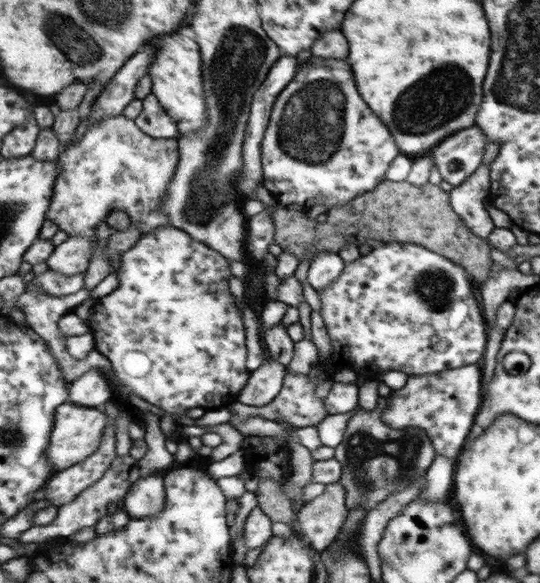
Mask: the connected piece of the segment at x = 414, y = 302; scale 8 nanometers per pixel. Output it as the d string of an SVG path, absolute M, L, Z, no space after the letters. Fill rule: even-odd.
M386 242L383 243L382 246L372 249L368 254L360 255L358 259L354 260L351 263L345 264L344 270L342 270L342 274L340 274L340 276L336 278L336 280L334 280L334 282L330 284L328 288L324 288L322 292L317 292L317 297L314 303L323 318L325 327L330 337L330 345L332 351L329 352L329 355L327 357L320 357L320 360L317 360L318 367L320 367L320 369L324 369L324 371L326 371L326 373L328 374L335 374L340 368L350 368L354 372L356 372L358 376L365 378L377 377L378 375L385 374L390 370L400 370L400 372L404 372L404 374L407 375L432 374L446 371L452 368L460 368L462 366L466 366L467 364L474 364L476 360L480 360L480 358L482 358L482 352L484 352L484 348L486 348L486 326L484 326L484 318L482 318L482 314L480 314L478 302L476 302L476 298L474 298L474 290L472 290L472 286L470 286L470 282L468 282L468 278L466 278L464 267L462 267L460 264L454 263L448 257L442 256L440 253L432 252L432 250L424 248L424 246L422 245L412 244L412 242ZM342 350L351 350L350 356L353 359L349 359L347 362L345 362L344 356L342 355Z

